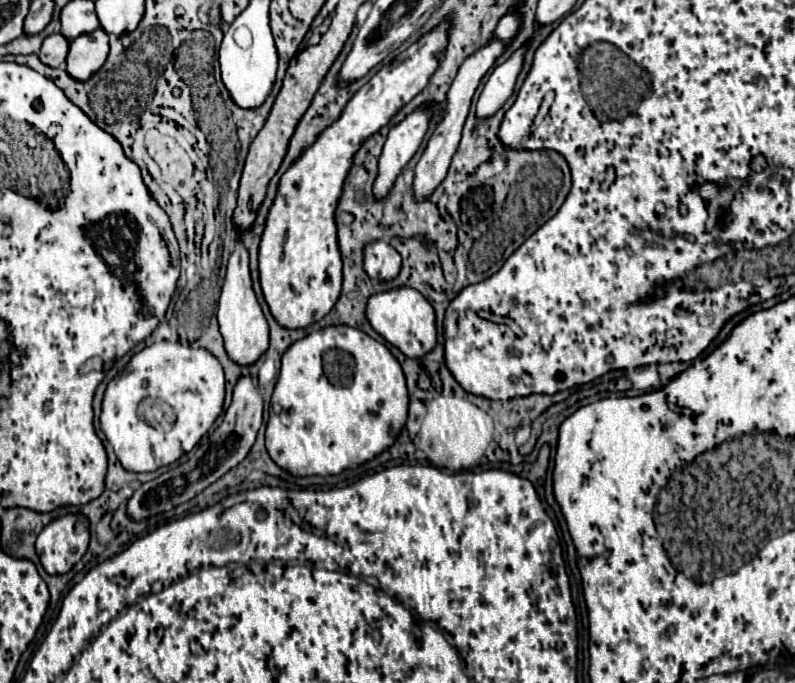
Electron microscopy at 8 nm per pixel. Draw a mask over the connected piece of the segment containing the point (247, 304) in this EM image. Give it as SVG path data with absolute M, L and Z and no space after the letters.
M237 235L235 241L237 241L237 247L235 247L231 259L229 259L229 265L227 265L227 277L225 277L225 283L223 283L221 297L219 297L217 319L219 319L219 331L223 335L227 355L237 365L247 367L247 365L253 365L267 351L267 347L269 347L269 325L267 325L267 319L261 311L257 295L251 287L247 249L245 249L239 235Z

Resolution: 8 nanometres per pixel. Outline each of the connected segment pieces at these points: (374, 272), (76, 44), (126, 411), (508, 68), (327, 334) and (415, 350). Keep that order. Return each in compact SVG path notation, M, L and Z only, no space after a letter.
M373 241L365 247L365 271L371 279L391 281L399 275L401 255L385 241Z
M103 29L85 33L71 41L67 55L67 73L77 81L87 81L107 59L109 37Z
M155 341L141 353L133 355L119 379L113 379L107 385L101 411L101 429L127 471L155 471L177 461L199 443L199 439L221 415L223 401L225 377L217 357L213 357L207 349L193 349L171 341Z
M529 41L521 45L517 51L513 51L507 61L503 61L501 65L493 69L477 101L477 109L475 109L477 119L493 117L505 105L505 101L513 95L515 81L523 69L523 59L527 49L529 49Z
M331 325L285 351L271 401L281 405L281 413L271 412L267 422L269 457L295 477L325 477L355 469L389 449L405 426L410 398L403 369L383 343L359 329Z
M399 287L371 295L367 303L367 319L379 335L383 335L391 345L395 345L401 353L405 353L411 359L425 357L437 345L435 311L431 303L411 287Z

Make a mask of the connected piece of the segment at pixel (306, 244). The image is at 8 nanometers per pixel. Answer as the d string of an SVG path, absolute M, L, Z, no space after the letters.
M441 21L441 25L433 27L429 33L421 35L417 43L413 43L409 49L401 51L393 61L383 65L371 79L365 83L347 103L341 117L325 129L317 141L291 165L291 169L285 171L279 183L277 197L273 201L273 207L267 217L265 233L261 237L259 245L259 277L261 277L261 289L265 295L265 301L271 309L271 315L275 321L285 329L303 329L315 321L321 321L337 303L341 293L341 255L337 247L337 227L335 227L335 207L343 189L343 181L351 169L353 153L359 149L359 145L373 133L377 133L383 125L389 123L389 119L405 105L409 103L417 93L425 89L431 75L439 67L439 55L447 49L447 35L449 35L449 21Z

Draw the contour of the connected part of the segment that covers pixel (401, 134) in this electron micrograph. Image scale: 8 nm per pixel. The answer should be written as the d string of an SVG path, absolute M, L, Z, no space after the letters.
M427 101L421 107L417 107L413 113L409 113L403 121L399 121L397 125L393 125L387 133L387 141L383 145L381 157L379 157L379 169L377 169L377 177L373 181L373 197L377 199L385 199L393 187L393 181L399 177L399 173L403 171L403 167L411 161L411 157L417 153L427 129L429 129L429 121L439 115L443 111L443 105L437 101Z

